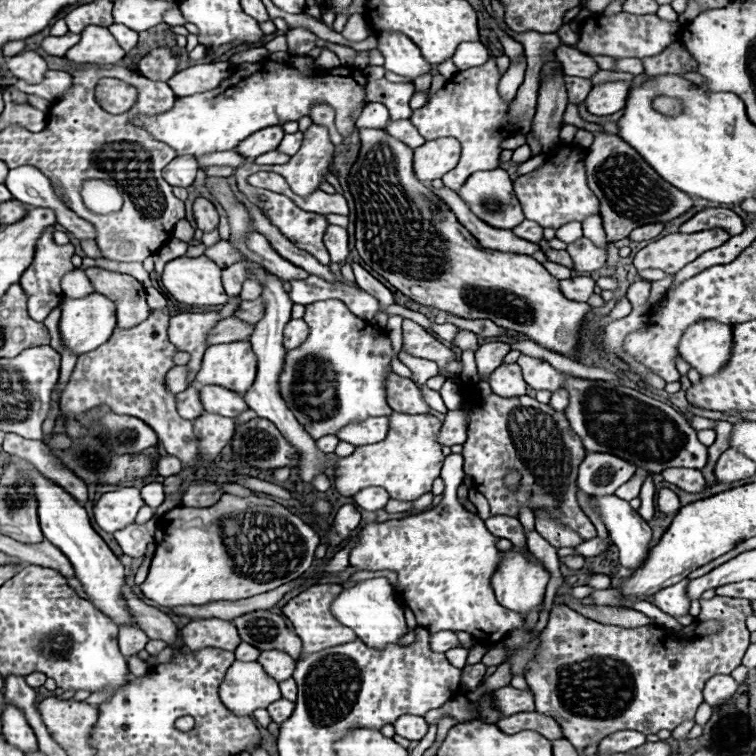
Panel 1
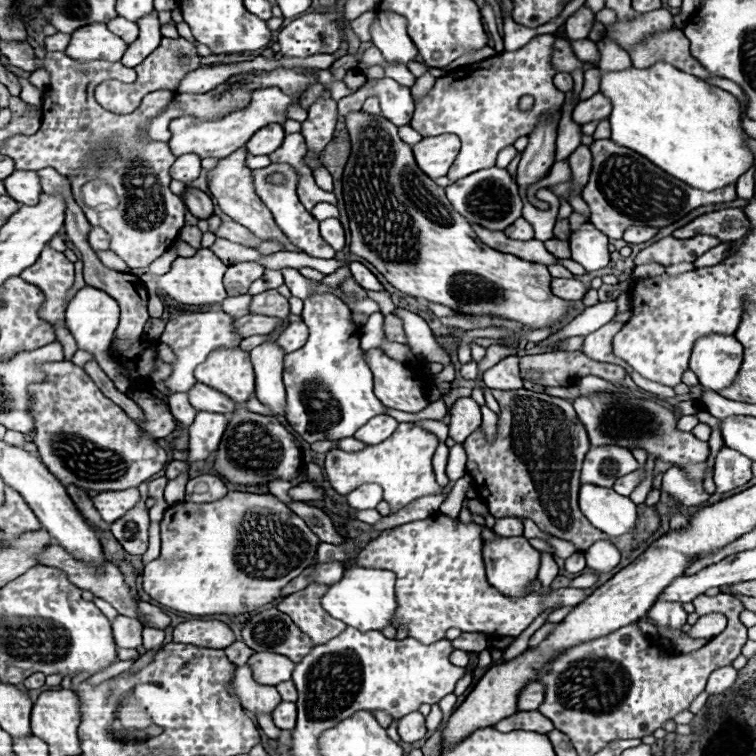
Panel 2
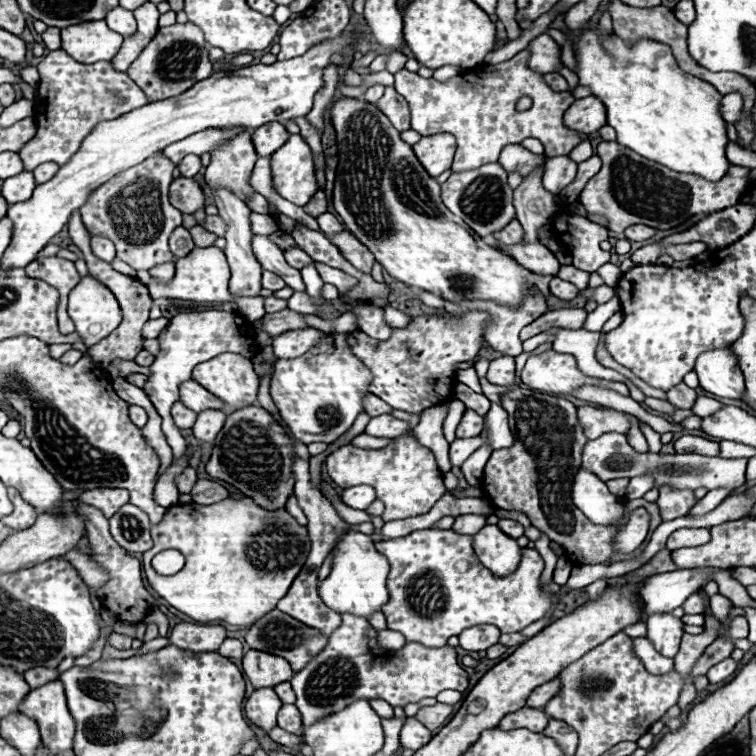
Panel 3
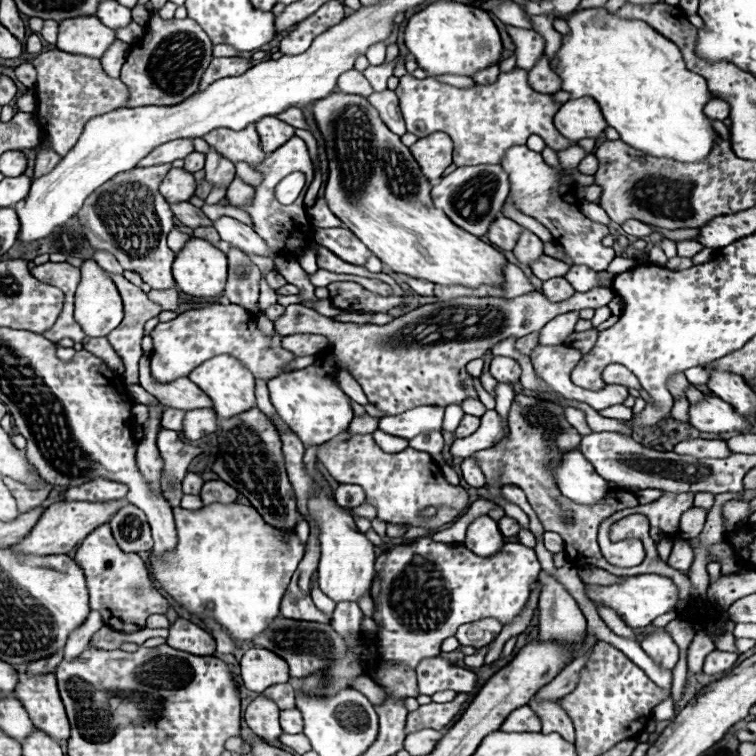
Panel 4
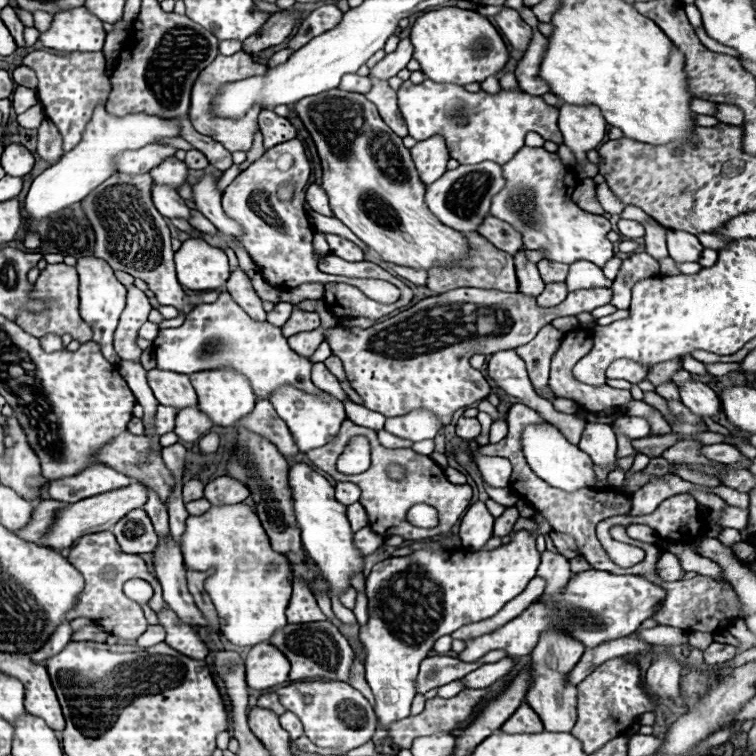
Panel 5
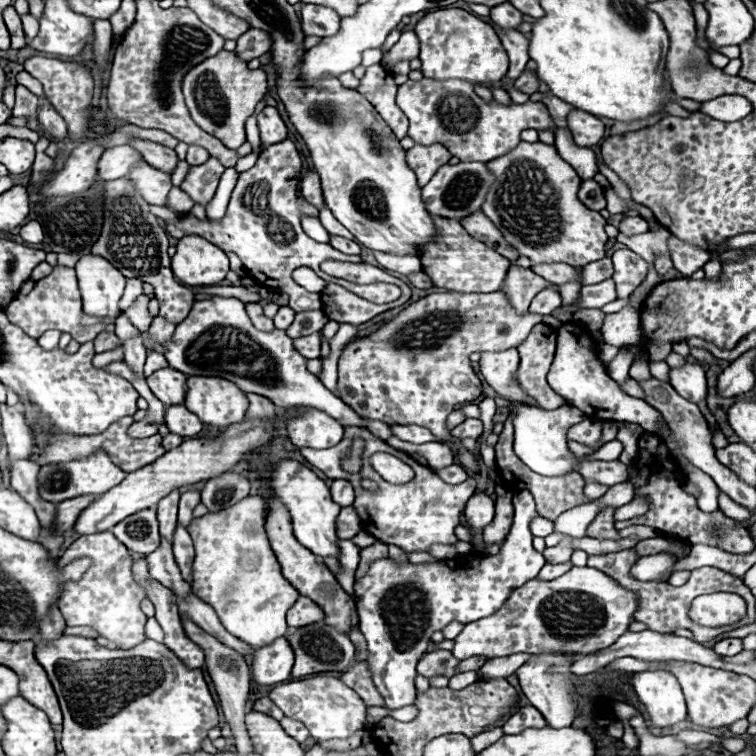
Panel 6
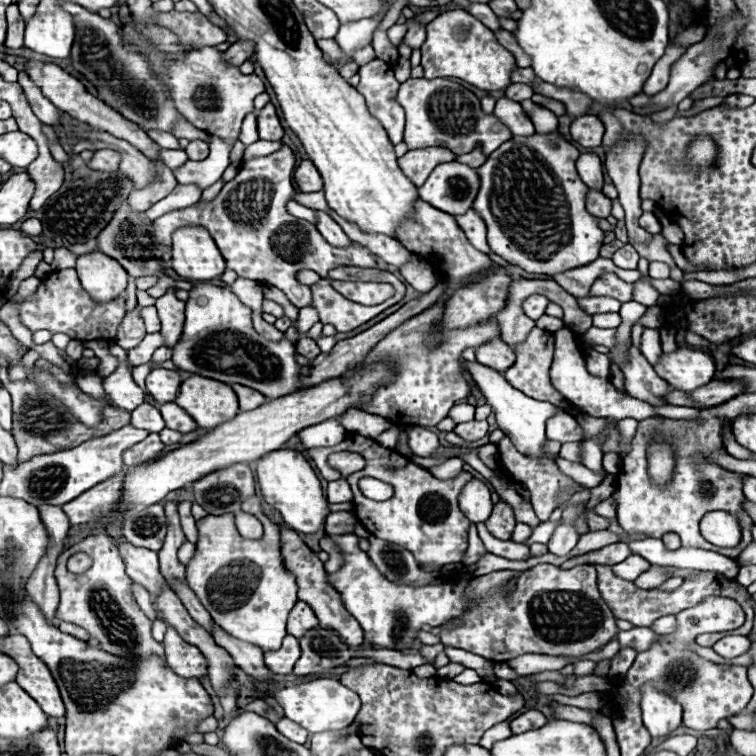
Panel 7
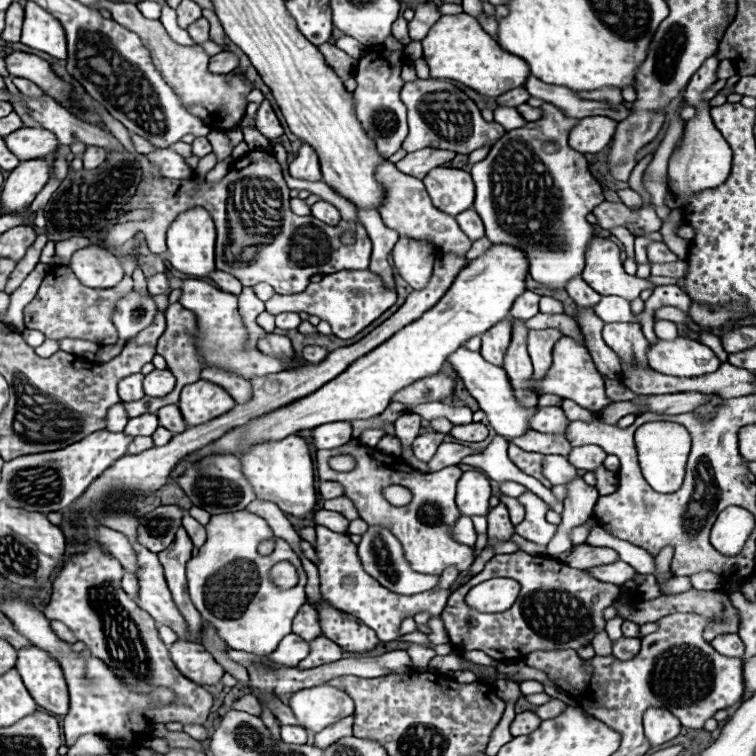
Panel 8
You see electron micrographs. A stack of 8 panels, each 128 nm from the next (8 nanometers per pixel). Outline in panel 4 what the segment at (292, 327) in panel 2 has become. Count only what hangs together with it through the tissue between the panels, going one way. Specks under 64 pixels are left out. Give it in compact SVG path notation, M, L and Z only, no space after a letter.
M296 334L296 336L284 336L282 344L286 350L290 350L294 356L310 356L326 348L328 340L324 336L308 336L308 334Z

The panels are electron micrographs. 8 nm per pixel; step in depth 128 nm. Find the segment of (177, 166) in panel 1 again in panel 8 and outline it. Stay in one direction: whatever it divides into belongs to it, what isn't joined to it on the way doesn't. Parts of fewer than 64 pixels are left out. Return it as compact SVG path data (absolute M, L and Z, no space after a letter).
M200 136L200 138L196 138L196 140L192 142L192 152L194 152L194 156L204 158L206 154L212 152L212 146L210 146L210 142L208 142L204 136Z

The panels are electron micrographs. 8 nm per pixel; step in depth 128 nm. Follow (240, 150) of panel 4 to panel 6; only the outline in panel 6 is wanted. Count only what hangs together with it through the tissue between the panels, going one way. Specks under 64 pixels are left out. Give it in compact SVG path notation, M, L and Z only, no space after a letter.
M218 52L198 66L190 68L182 78L182 92L186 98L186 106L190 110L192 120L208 134L216 136L224 142L226 148L236 150L244 140L244 124L254 114L256 104L266 94L266 72L264 70L248 70L246 62L234 56L234 52Z

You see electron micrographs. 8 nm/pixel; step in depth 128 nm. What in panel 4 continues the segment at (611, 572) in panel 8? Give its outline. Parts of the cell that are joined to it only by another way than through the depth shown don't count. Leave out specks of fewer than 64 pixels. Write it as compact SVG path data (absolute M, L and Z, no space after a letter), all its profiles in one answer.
M676 540L672 554L668 558L668 566L672 566L674 570L680 570L680 572L686 572L690 568L692 560L694 560L694 552L686 544L686 540Z

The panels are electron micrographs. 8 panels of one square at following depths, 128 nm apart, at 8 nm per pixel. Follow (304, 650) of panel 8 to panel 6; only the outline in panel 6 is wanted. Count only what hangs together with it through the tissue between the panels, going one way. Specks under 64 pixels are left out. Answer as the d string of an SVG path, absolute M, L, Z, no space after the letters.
M282 636L272 644L258 648L254 652L252 662L252 676L258 684L280 684L290 680L294 666L294 650L290 648L288 640Z

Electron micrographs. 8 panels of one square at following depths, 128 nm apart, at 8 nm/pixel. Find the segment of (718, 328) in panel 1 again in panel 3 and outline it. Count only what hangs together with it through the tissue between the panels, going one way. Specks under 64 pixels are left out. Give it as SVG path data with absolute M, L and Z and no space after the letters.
M730 348L704 352L696 362L696 374L700 378L700 386L706 392L712 392L720 398L740 400L744 394L744 378L736 364L736 356L732 356Z

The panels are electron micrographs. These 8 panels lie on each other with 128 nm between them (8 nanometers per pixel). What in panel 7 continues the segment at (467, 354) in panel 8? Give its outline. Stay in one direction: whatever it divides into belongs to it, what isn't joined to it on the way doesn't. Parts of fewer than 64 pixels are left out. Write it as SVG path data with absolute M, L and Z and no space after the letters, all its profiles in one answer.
M466 362L466 370L470 372L474 384L478 386L478 390L482 392L482 396L486 398L486 404L492 408L494 416L496 416L496 422L500 426L500 430L512 440L512 444L528 454L528 456L550 456L552 460L556 460L558 456L554 454L546 454L542 450L542 444L546 442L546 434L544 434L544 422L548 420L548 416L554 416L556 412L556 406L548 404L548 402L538 402L538 400L532 400L528 396L524 396L520 390L516 390L506 378L504 378L504 372L498 372L498 370L492 370L484 364L478 364L478 362Z

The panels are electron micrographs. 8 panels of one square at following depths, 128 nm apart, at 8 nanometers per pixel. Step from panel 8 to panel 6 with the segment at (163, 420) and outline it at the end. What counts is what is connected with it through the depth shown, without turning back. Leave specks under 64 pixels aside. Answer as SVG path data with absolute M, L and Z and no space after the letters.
M174 404L166 408L166 426L170 432L186 438L196 436L202 430L200 420L196 420L196 416L192 416L192 412L188 412L182 404Z

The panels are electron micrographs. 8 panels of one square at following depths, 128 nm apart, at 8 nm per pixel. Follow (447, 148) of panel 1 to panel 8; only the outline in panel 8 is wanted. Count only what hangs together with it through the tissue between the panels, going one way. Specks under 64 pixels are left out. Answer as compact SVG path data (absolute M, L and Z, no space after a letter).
M424 148L424 150L406 154L406 158L396 162L396 168L408 176L422 180L432 168L438 168L444 162L450 162L454 156L456 156L456 152L440 152L436 148Z

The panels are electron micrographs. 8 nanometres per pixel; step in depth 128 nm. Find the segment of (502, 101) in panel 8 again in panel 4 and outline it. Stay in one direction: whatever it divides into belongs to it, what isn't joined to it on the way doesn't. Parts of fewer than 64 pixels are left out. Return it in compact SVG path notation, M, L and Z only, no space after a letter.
M542 56L534 68L530 68L528 72L528 84L532 90L542 92L542 94L554 94L560 90L562 82L558 80L558 76L550 70L550 62L548 56Z

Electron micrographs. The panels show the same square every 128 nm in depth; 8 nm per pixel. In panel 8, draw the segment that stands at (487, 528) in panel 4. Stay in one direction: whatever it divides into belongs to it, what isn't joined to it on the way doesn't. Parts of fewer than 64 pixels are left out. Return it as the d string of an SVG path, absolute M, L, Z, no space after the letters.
M468 470L458 480L456 504L464 516L486 516L490 500L490 480L478 472Z

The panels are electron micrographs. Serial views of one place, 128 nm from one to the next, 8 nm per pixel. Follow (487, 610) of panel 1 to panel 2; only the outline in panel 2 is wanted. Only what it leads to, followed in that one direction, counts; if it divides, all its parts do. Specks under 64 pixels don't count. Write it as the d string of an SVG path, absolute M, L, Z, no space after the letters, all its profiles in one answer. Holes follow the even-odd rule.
M454 444L450 448L446 474L448 474L450 480L458 480L458 478L462 478L466 474L466 450L462 448L462 444ZM436 514L428 520L416 520L410 524L402 524L392 532L384 532L380 538L372 540L358 556L356 562L368 568L384 568L396 574L396 602L398 608L394 612L394 628L406 626L408 636L416 638L422 644L434 644L446 638L446 630L458 628L460 632L484 632L488 636L518 636L522 634L542 612L552 608L576 606L586 596L580 588L560 588L550 590L548 596L542 596L544 586L536 580L530 584L530 590L522 598L502 596L492 584L486 580L484 560L482 560L482 528L480 524L462 524L448 516Z

